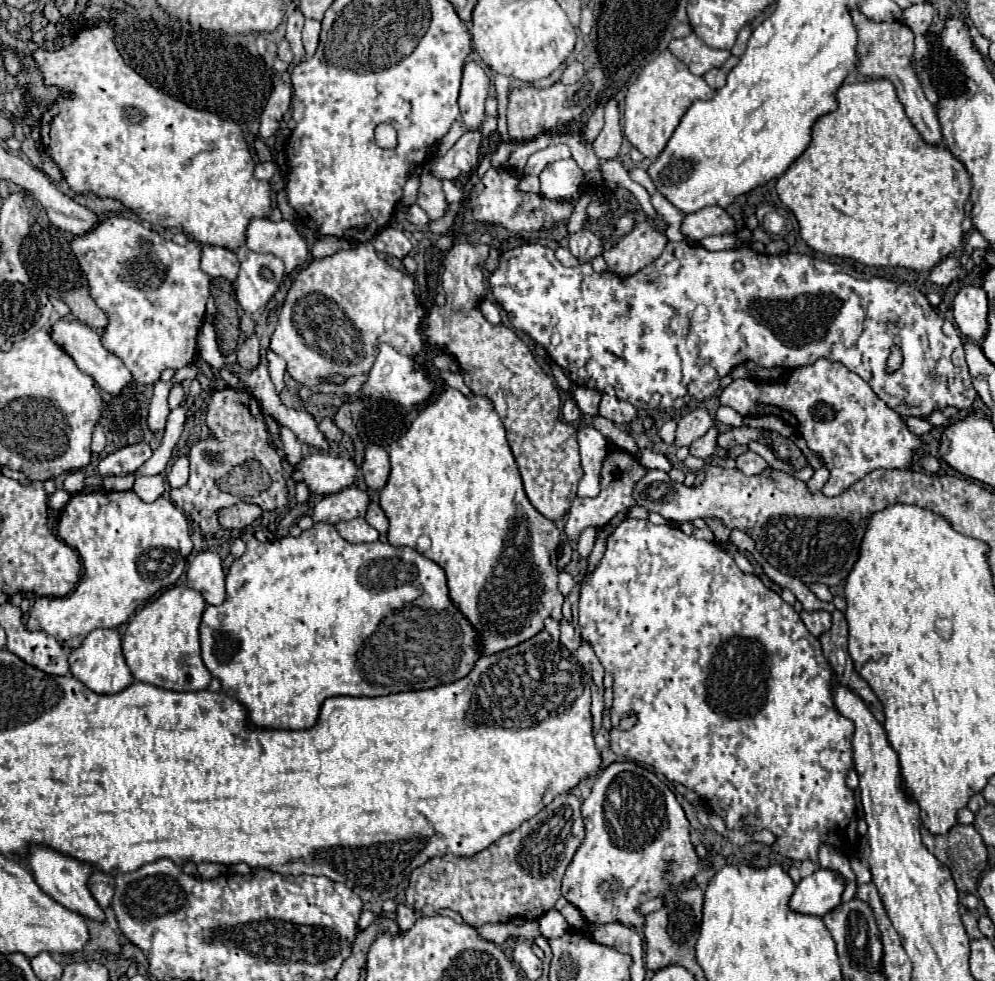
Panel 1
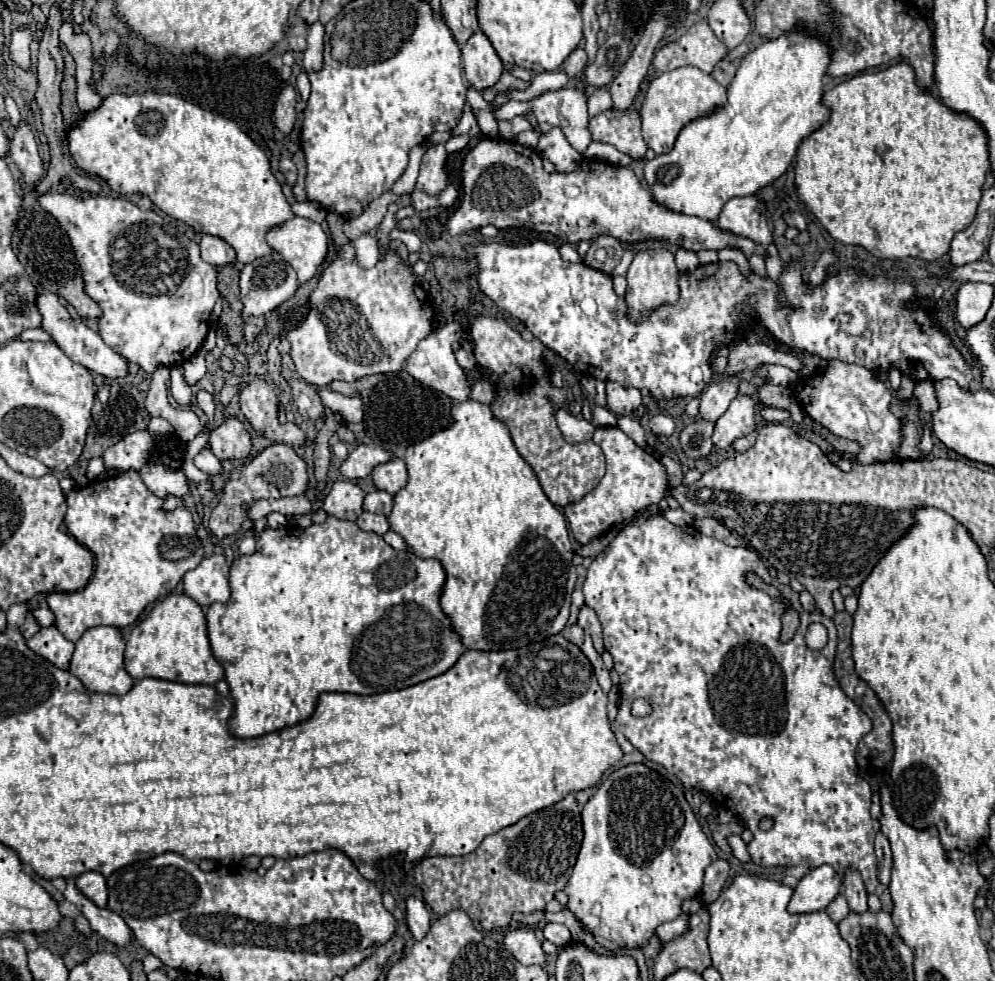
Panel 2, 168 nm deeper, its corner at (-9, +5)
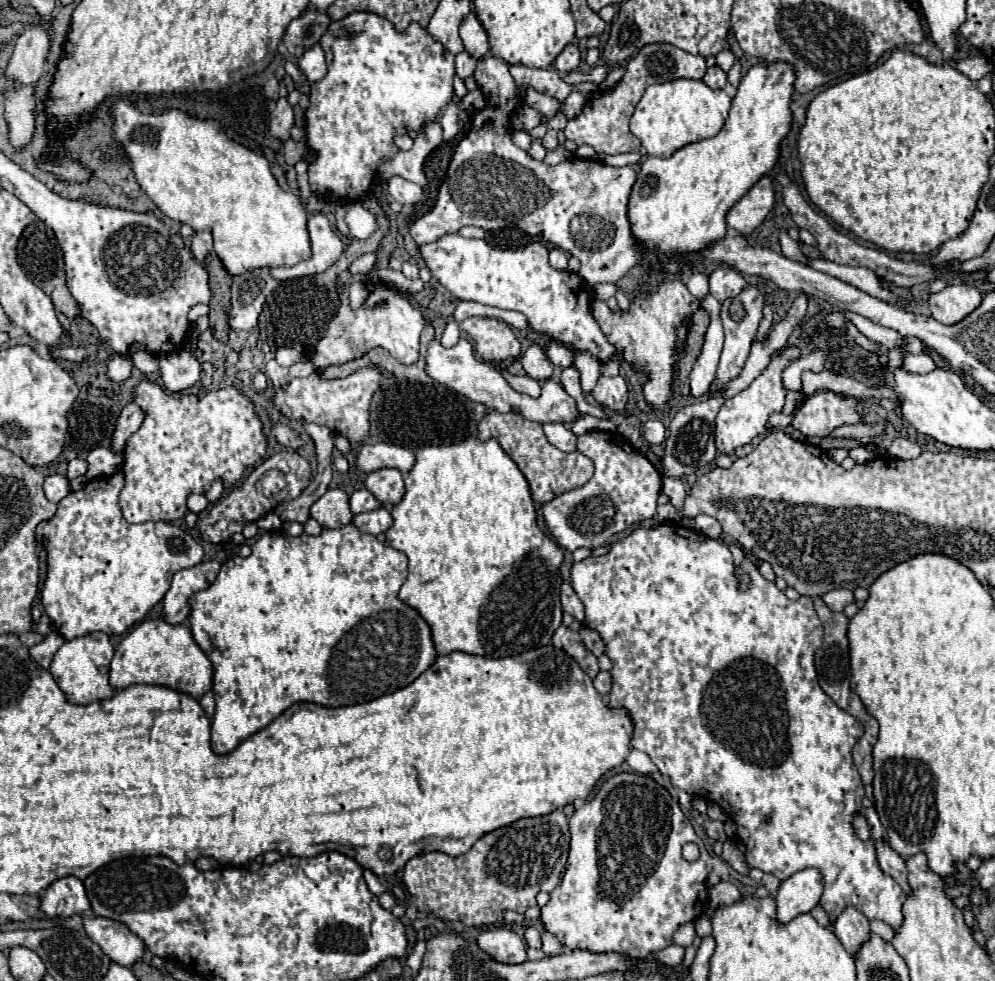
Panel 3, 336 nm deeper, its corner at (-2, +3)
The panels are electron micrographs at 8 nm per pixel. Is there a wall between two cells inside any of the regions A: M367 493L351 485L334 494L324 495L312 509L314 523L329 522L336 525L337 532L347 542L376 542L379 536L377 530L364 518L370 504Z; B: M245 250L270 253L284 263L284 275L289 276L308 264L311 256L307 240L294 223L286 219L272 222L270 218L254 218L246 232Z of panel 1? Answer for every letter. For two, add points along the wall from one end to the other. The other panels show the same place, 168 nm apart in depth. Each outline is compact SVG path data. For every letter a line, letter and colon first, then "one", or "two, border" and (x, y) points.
A: two, border (363, 517), (357, 516), (348, 520), (340, 520), (335, 524)
B: one

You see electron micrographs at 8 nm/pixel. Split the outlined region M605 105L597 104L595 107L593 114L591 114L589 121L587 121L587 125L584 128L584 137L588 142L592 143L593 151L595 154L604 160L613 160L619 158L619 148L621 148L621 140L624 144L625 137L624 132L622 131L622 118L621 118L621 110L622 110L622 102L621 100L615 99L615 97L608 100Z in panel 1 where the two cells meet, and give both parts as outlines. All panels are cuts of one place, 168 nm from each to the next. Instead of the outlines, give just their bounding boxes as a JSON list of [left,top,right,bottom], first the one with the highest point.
[[592,97,625,160],[584,104,604,143]]

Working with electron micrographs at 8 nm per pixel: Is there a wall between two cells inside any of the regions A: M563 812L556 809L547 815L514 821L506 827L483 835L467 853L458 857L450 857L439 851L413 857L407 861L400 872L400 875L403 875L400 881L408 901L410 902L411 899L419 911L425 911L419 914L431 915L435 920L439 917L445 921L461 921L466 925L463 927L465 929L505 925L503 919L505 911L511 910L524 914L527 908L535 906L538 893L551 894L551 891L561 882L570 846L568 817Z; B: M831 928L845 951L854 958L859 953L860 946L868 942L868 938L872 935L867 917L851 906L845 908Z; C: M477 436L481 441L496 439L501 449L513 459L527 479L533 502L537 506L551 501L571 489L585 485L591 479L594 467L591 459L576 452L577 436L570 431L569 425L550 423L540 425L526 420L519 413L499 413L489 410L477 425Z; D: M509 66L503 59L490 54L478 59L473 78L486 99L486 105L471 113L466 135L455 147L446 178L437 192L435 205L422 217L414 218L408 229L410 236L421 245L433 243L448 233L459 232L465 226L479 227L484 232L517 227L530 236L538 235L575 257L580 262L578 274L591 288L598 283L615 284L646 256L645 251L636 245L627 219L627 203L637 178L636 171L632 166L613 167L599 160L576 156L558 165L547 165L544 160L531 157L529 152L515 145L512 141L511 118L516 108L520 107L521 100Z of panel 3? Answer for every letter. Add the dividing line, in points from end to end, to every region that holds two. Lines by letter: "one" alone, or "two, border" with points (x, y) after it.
A: one
B: one
C: two, border (542, 426), (544, 435), (556, 448), (575, 452)
D: one

